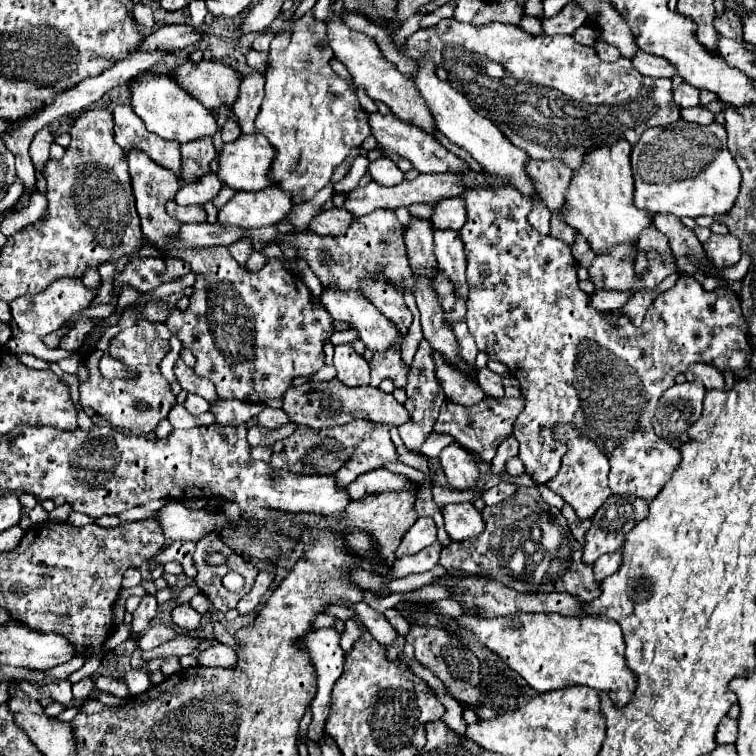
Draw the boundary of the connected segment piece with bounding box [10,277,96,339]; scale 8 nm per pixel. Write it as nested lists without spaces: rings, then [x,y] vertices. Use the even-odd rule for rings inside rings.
[[[56,279],[52,285],[48,285],[44,291],[36,293],[36,295],[22,295],[18,299],[14,299],[10,303],[12,307],[12,319],[14,323],[20,327],[20,331],[26,333],[34,333],[40,339],[46,337],[48,333],[56,331],[66,319],[70,319],[76,311],[90,307],[92,299],[96,297],[96,289],[88,289],[82,279]]]

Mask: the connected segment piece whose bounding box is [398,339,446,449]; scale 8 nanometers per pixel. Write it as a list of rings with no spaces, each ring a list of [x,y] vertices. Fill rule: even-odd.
[[[426,339],[420,341],[418,351],[416,351],[416,355],[414,355],[414,359],[412,359],[410,373],[408,373],[406,395],[408,395],[408,399],[406,399],[404,407],[406,407],[406,411],[410,413],[410,421],[404,423],[404,425],[400,425],[398,431],[400,431],[400,437],[402,437],[404,445],[406,445],[408,449],[416,449],[416,447],[420,447],[420,445],[426,441],[426,437],[432,433],[432,427],[434,427],[434,423],[436,423],[436,419],[438,419],[440,405],[442,405],[442,401],[446,399],[446,395],[444,395],[444,391],[442,391],[442,387],[440,387],[440,383],[438,383],[438,377],[436,377],[436,365],[434,365],[434,359],[432,359],[432,347],[430,347],[430,343],[428,343]]]

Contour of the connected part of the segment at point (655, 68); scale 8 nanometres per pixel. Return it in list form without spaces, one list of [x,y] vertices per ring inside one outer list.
[[[638,51],[632,57],[632,65],[636,71],[640,71],[642,75],[648,75],[648,77],[668,77],[670,79],[676,73],[676,69],[672,67],[672,63],[668,63],[668,59],[650,55],[644,51]]]

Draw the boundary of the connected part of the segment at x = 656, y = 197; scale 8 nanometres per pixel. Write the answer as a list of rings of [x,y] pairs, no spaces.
[[[678,125],[648,129],[632,147],[630,163],[634,173],[634,205],[652,215],[670,213],[676,217],[696,219],[700,215],[728,213],[740,191],[740,171],[726,149],[726,133],[718,125],[712,125],[712,131],[694,127],[688,129],[688,133],[678,129]]]

